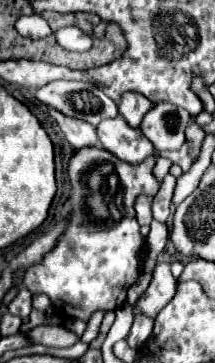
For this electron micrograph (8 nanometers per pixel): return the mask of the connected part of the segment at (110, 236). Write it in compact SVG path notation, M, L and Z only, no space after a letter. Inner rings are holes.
M97 146L75 152L69 162L71 224L55 252L25 272L23 286L33 294L47 294L55 308L85 322L95 310L121 306L127 288L141 276L139 254L145 248L145 238L139 232L133 202L139 194L153 196L159 190L151 174L153 164L155 160L143 168L131 168Z

